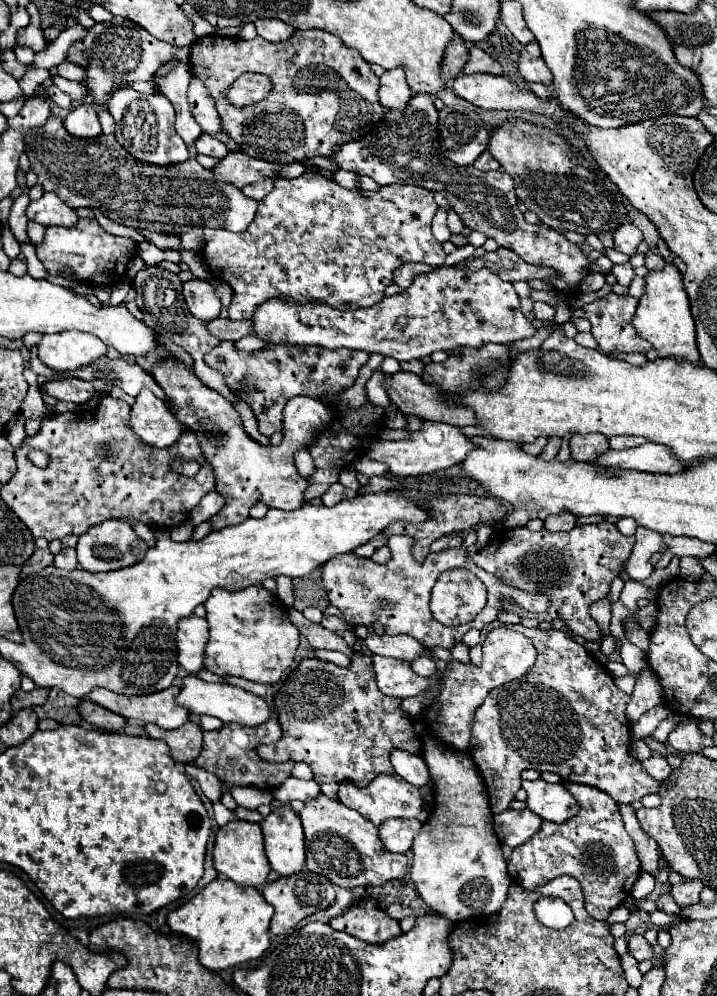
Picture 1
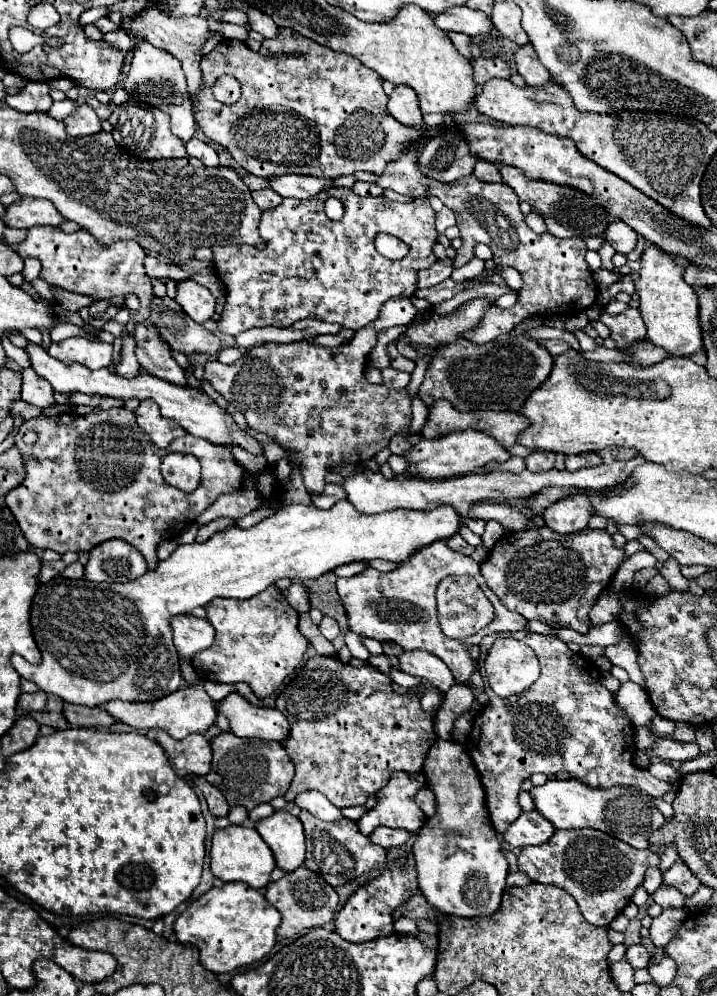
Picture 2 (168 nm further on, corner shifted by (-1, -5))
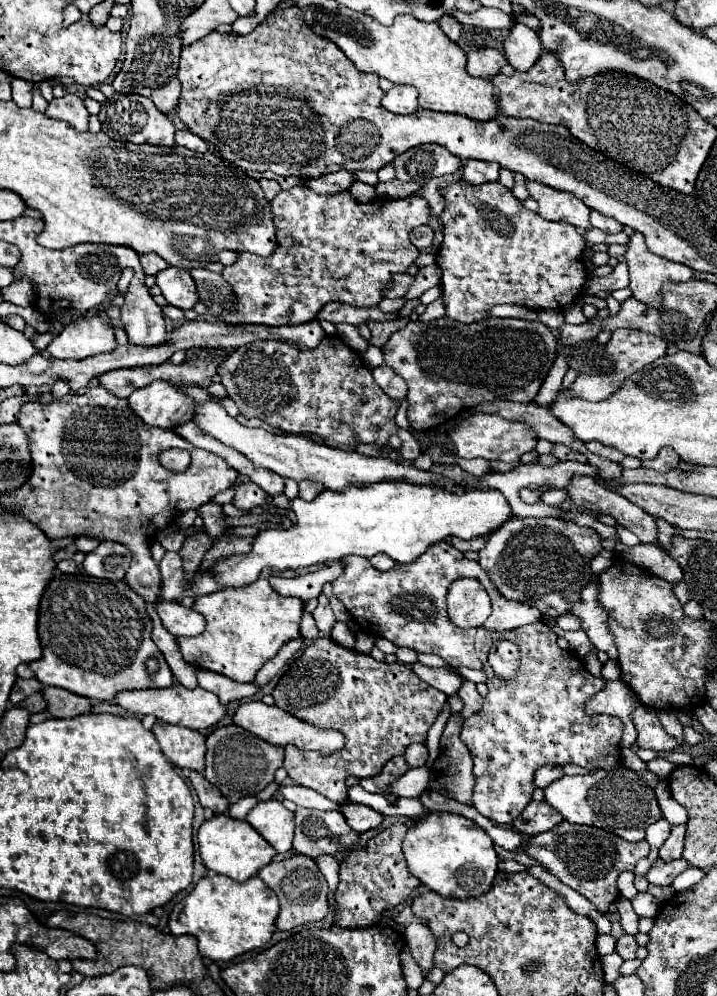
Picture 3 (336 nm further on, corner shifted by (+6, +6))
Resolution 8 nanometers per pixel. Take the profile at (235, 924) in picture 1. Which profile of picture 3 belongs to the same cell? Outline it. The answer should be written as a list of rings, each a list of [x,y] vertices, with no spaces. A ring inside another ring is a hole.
[[[209,873],[197,881],[183,901],[173,907],[169,915],[169,929],[177,937],[183,933],[197,937],[199,953],[205,959],[229,961],[245,951],[265,947],[275,931],[277,915],[277,895],[259,877],[239,883],[231,877]]]

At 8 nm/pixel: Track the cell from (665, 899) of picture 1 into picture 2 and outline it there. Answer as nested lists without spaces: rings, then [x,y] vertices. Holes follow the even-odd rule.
[[[660,886],[654,894],[652,894],[654,902],[658,902],[662,908],[670,908],[670,906],[678,906],[682,908],[684,906],[684,894],[680,894],[676,888],[670,888],[670,886]]]

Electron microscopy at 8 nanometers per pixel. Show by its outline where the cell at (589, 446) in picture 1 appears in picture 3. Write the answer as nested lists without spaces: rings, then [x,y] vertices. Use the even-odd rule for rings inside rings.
[[[555,443],[551,453],[553,453],[559,461],[565,461],[565,459],[577,459],[577,461],[581,461],[581,463],[585,463],[585,461],[587,461],[587,457],[585,457],[583,453],[573,451],[573,449],[569,449],[567,445],[563,445],[563,443]]]

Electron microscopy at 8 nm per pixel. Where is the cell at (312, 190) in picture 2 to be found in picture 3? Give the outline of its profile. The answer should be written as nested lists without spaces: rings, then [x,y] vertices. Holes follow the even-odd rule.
[[[335,171],[335,173],[329,173],[329,175],[303,179],[303,185],[309,187],[311,191],[315,191],[315,193],[333,195],[333,193],[337,193],[337,191],[349,189],[353,181],[355,181],[353,173],[349,173],[349,171]]]

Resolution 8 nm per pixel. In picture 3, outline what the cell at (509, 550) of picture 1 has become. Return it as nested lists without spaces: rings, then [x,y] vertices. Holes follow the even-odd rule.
[[[511,517],[509,523],[503,523],[501,529],[493,531],[487,539],[487,545],[479,551],[479,565],[489,575],[491,583],[497,587],[497,591],[511,601],[527,603],[541,611],[545,619],[559,619],[563,615],[569,615],[573,595],[575,591],[567,589],[583,589],[591,579],[591,559],[601,551],[601,537],[595,529],[579,527],[573,521],[563,521],[555,517],[543,517],[543,519],[519,519]]]

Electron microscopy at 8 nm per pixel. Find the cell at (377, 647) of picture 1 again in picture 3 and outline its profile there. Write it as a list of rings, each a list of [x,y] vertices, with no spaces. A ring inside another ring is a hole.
[[[411,663],[411,669],[415,671],[417,677],[421,677],[421,681],[429,683],[431,687],[443,691],[447,697],[455,695],[461,687],[461,677],[453,671],[447,671],[447,669],[437,669],[437,667],[427,667],[423,663]]]

